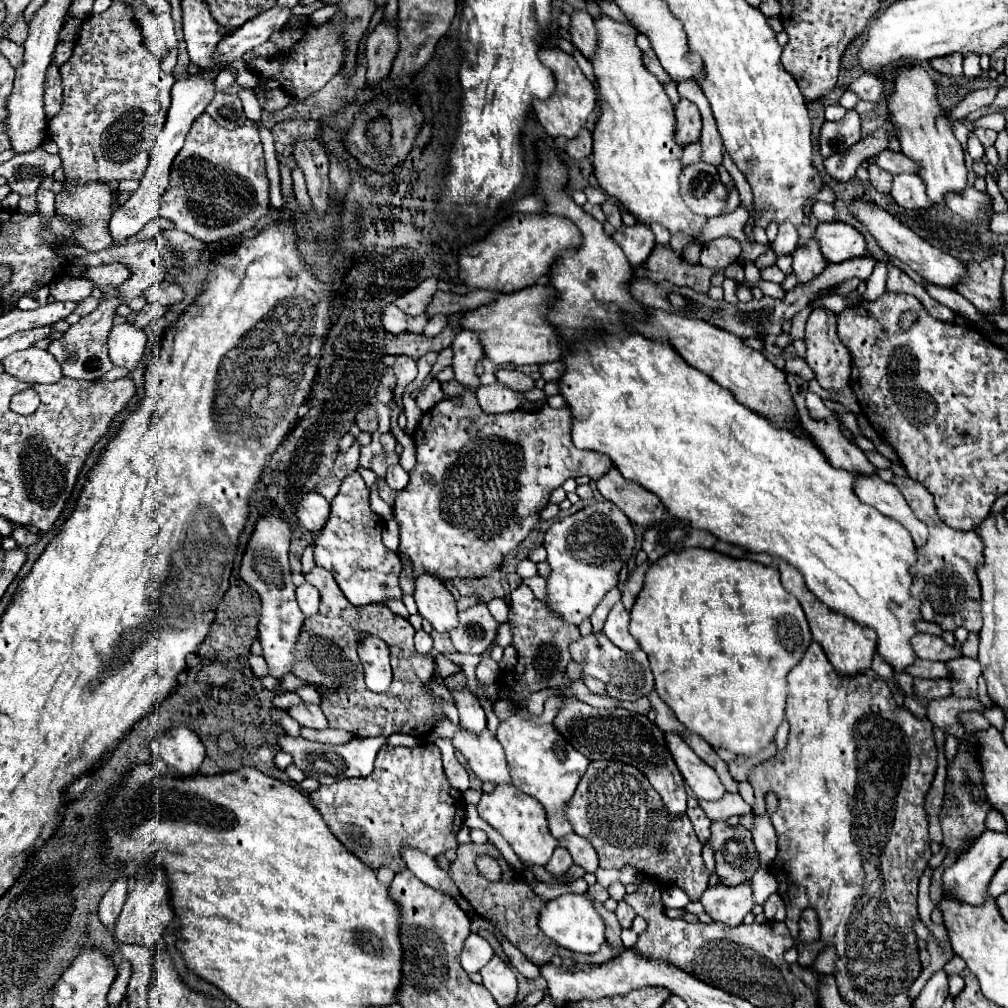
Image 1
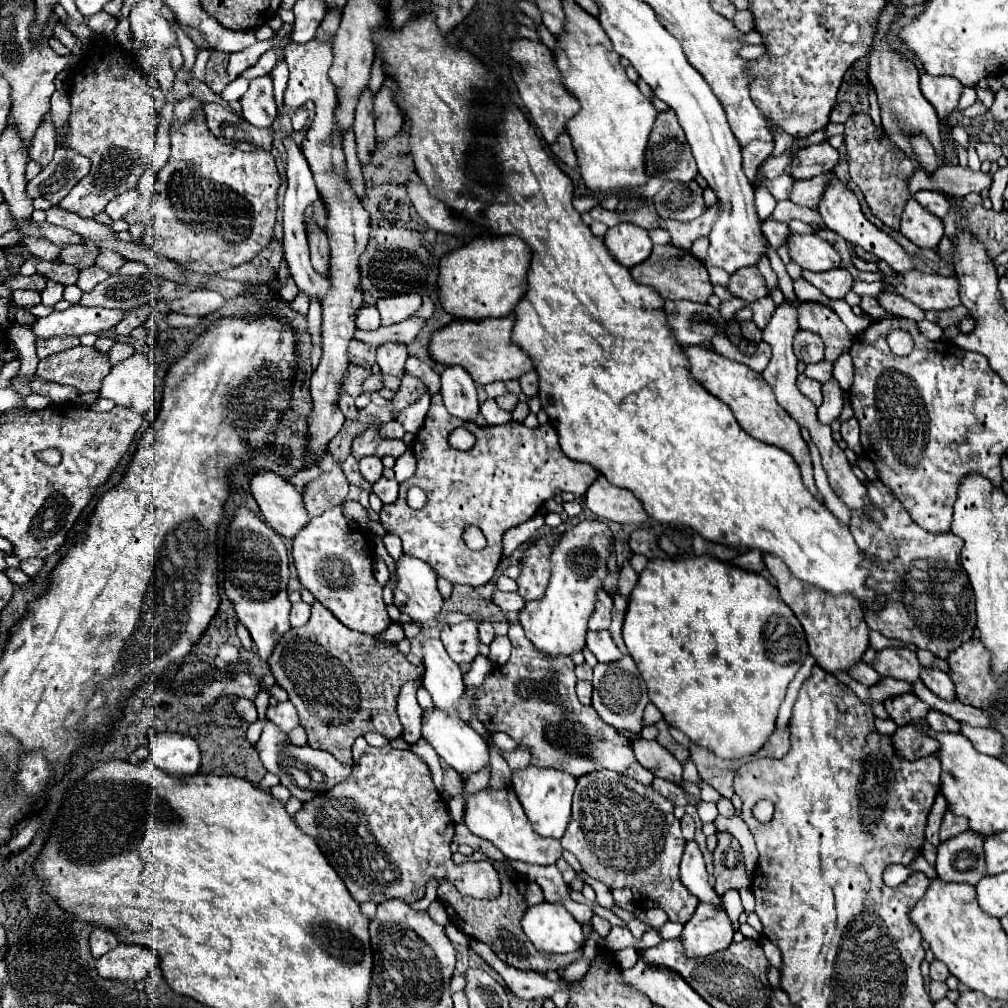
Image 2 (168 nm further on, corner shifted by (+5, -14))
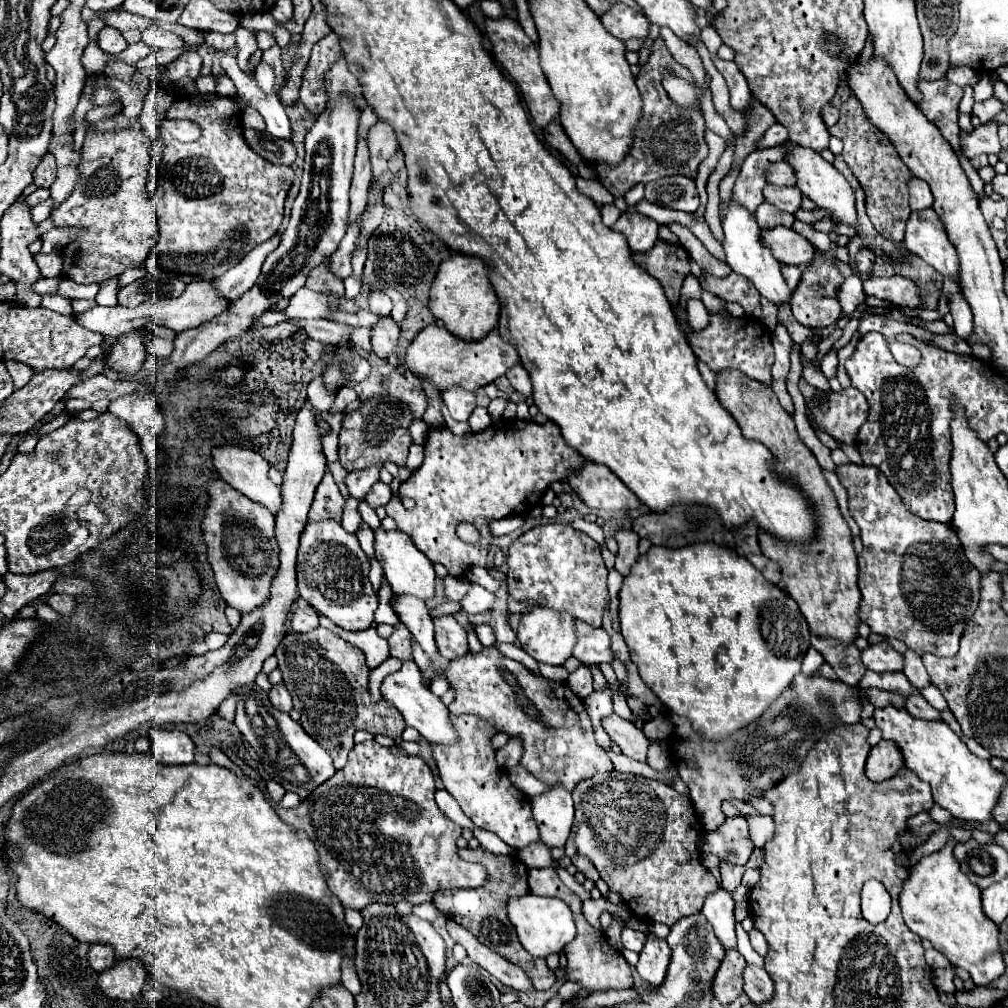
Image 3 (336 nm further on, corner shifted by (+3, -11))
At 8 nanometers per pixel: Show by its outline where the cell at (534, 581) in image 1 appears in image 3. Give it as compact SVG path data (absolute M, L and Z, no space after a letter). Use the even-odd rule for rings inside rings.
M473 583L471 589L467 591L467 595L461 599L461 609L467 615L477 615L477 613L489 611L493 603L495 603L495 595L489 593L487 589L483 589L481 585Z

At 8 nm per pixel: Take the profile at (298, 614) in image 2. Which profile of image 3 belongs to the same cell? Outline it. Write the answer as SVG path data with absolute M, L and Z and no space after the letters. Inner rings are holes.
M305 607L305 609L297 609L291 617L291 627L295 633L309 633L313 629L319 627L319 615L313 607Z

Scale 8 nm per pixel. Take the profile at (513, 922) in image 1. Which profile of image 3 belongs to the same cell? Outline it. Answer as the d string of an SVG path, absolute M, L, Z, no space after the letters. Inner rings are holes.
M479 847L479 849L461 849L459 857L485 865L489 879L487 879L485 885L481 885L477 889L437 891L435 897L433 897L433 903L437 905L437 909L441 913L445 913L449 919L457 921L469 933L473 933L479 939L479 943L483 943L485 947L489 947L491 951L495 951L503 959L507 959L507 961L515 963L517 967L521 967L529 975L535 989L549 989L555 983L555 973L549 971L545 959L537 959L521 947L521 943L517 939L517 933L515 933L515 927L507 919L507 909L505 909L505 903L507 903L509 897L519 897L519 895L529 893L525 863L521 859L517 859L515 855L493 855L483 847Z

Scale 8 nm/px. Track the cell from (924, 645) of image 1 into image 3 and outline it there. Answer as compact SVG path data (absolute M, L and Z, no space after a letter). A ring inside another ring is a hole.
M887 643L869 645L861 651L861 661L869 671L885 673L885 671L901 671L903 669L903 657Z

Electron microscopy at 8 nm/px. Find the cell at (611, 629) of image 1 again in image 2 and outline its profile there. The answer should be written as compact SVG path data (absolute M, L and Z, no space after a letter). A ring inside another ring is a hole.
M609 630L601 632L589 632L587 634L587 648L597 656L599 662L615 662L623 658L621 650L615 646Z

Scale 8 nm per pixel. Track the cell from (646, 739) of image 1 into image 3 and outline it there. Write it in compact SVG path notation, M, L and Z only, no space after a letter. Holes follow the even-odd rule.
M495 645L493 647L485 647L479 653L467 651L467 655L463 655L461 659L449 661L447 669L439 669L437 675L445 675L445 679L449 679L451 689L455 691L455 699L449 705L449 711L453 715L473 713L473 715L485 717L501 733L507 733L509 737L519 735L523 739L525 757L521 757L521 765L529 773L533 773L539 781L543 781L547 785L563 783L563 787L567 791L573 791L573 787L581 779L589 779L595 773L613 771L613 763L611 763L609 755L605 753L605 749L601 749L595 743L591 721L589 721L589 717L585 713L585 707L583 707L581 699L577 695L573 695L573 691L565 683L547 681L541 675L535 675L535 673L527 671L521 663L505 657Z

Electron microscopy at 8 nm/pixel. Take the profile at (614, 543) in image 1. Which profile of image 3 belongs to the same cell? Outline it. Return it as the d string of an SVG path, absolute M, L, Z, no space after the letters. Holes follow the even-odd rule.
M537 607L531 613L521 617L519 629L517 629L517 639L523 647L525 653L529 653L535 661L539 663L549 663L549 665L563 665L575 647L575 629L573 629L573 617L563 611L549 611L545 607Z

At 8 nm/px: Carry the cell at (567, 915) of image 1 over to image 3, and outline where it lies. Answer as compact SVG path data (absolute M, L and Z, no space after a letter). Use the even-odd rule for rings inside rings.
M527 893L523 897L513 897L507 903L507 915L513 923L519 943L529 951L533 957L547 957L551 953L561 953L567 943L575 937L575 921L569 907L557 897L537 897Z

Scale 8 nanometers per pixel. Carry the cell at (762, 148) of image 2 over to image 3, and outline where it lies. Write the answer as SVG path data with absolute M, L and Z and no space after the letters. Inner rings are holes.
M775 123L775 125L763 135L763 139L761 139L761 143L759 143L759 149L781 145L781 143L787 141L787 139L789 139L789 129L783 127L783 125L779 125L779 123Z

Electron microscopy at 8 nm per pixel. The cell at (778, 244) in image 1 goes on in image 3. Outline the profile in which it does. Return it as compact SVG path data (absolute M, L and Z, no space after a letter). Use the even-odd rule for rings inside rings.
M761 203L761 207L757 207L755 215L757 215L757 223L761 223L761 229L771 229L771 227L777 227L777 225L791 227L793 221L795 221L795 217L791 213L779 211L771 203Z

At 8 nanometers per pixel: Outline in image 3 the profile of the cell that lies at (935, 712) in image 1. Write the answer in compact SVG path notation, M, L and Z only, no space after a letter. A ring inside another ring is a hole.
M881 741L869 751L865 773L869 775L869 779L881 783L885 779L891 779L901 767L903 767L903 757L897 745L889 741Z

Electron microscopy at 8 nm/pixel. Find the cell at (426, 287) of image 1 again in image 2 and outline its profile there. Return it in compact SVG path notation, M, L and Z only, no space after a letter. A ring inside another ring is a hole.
M419 294L381 298L377 302L377 310L381 314L383 326L391 326L391 324L397 324L397 322L411 318L419 308L421 308L421 296Z

